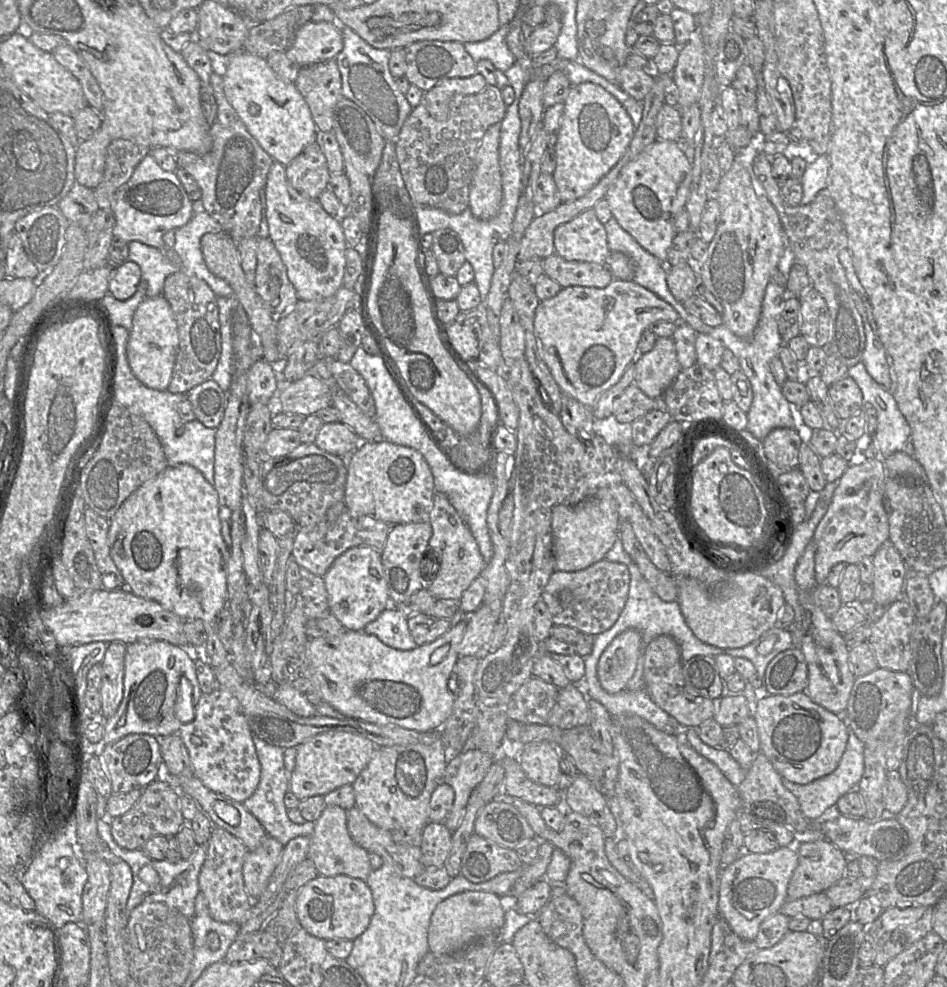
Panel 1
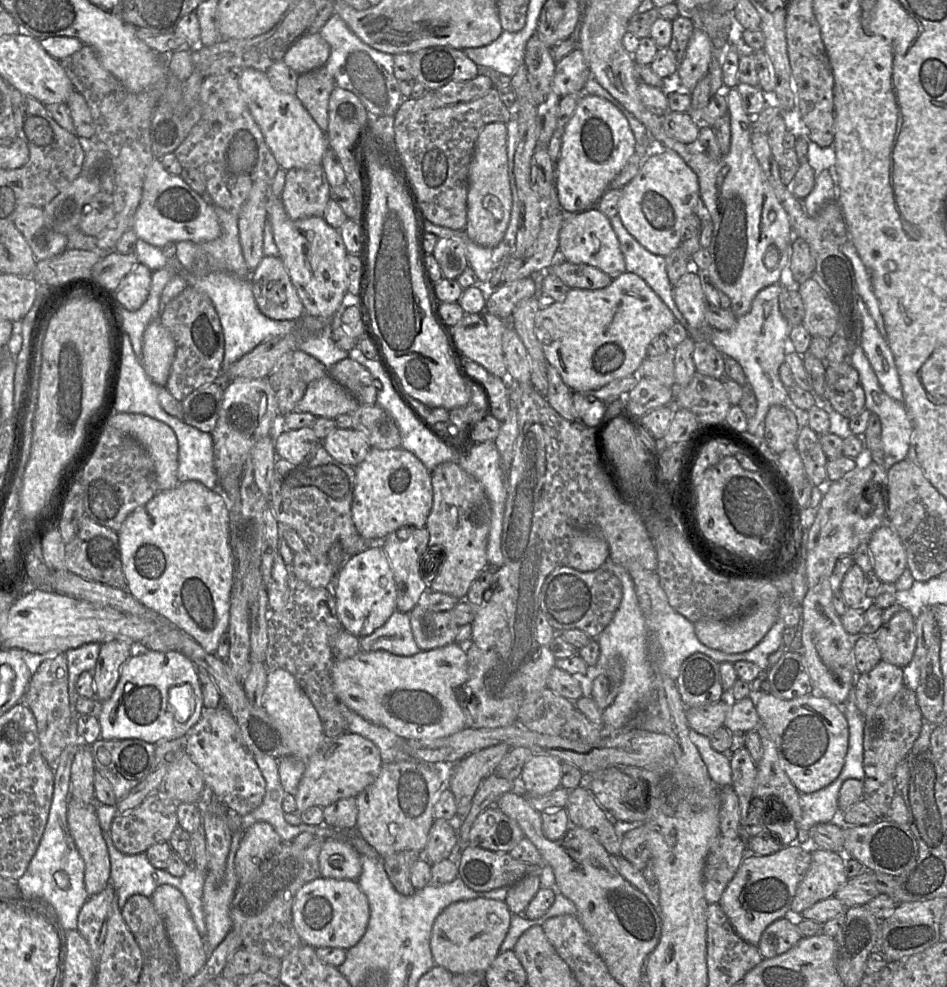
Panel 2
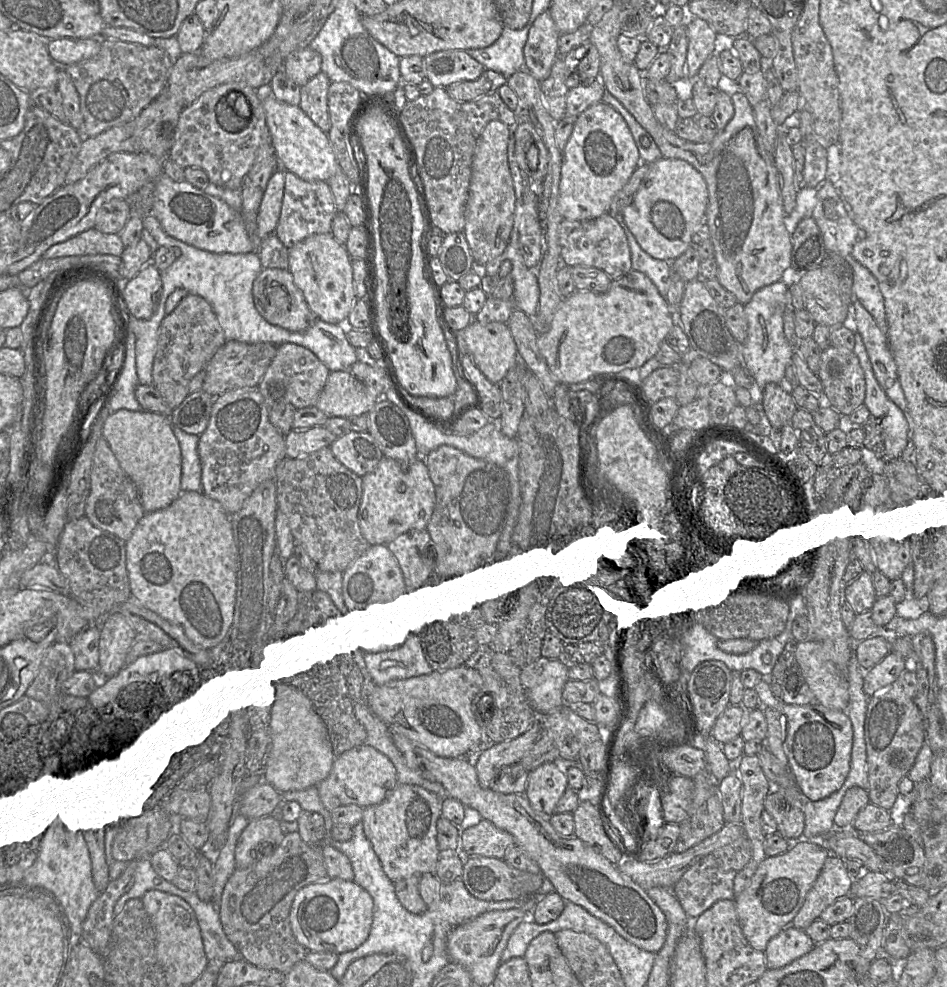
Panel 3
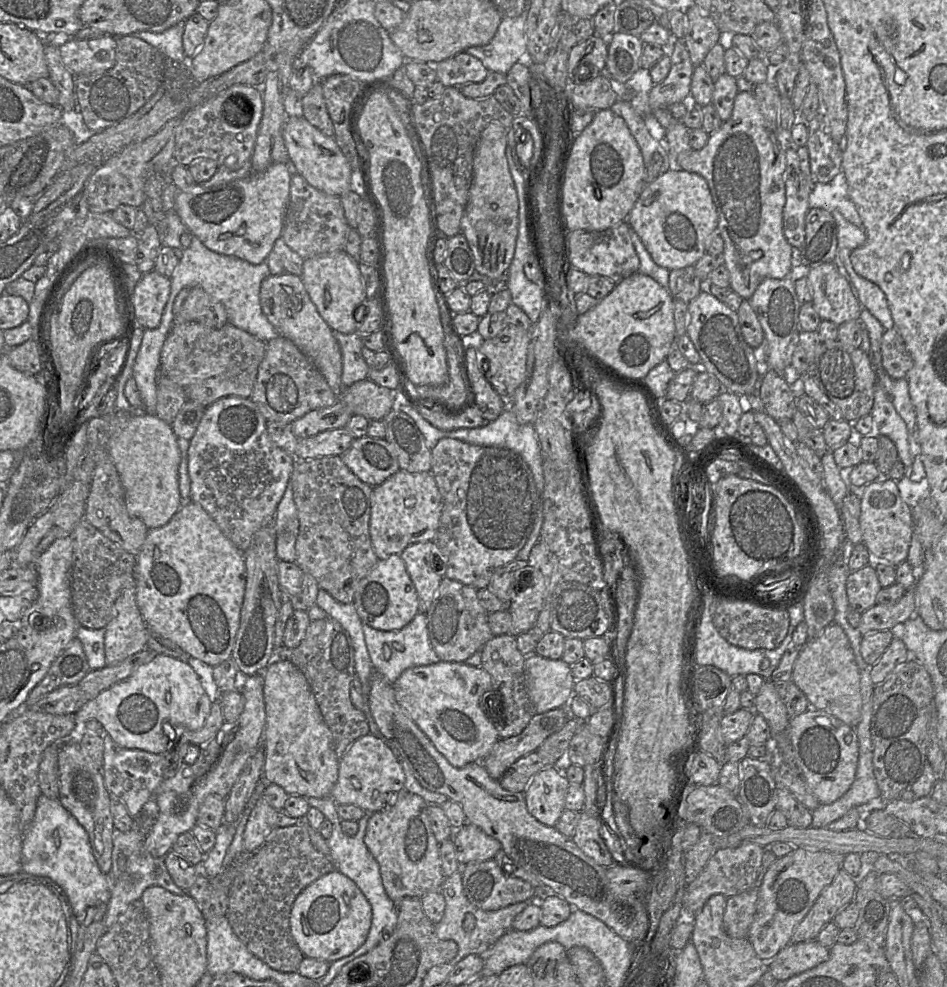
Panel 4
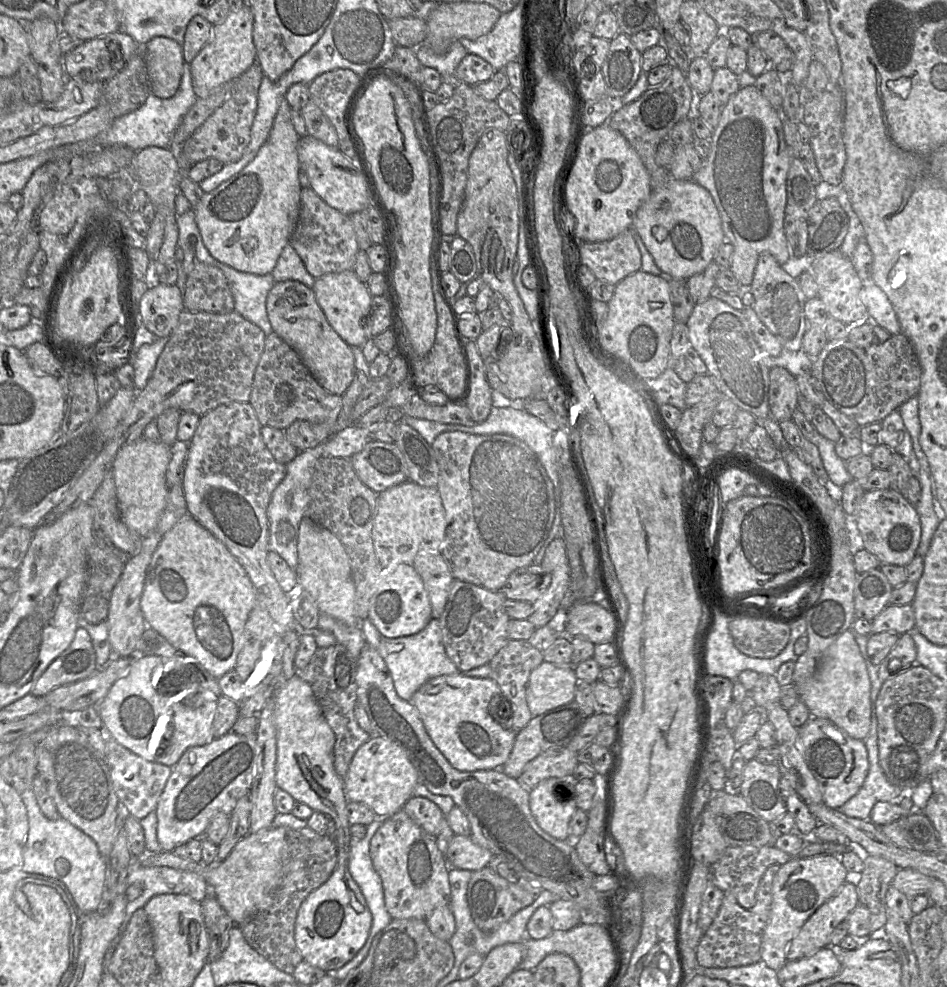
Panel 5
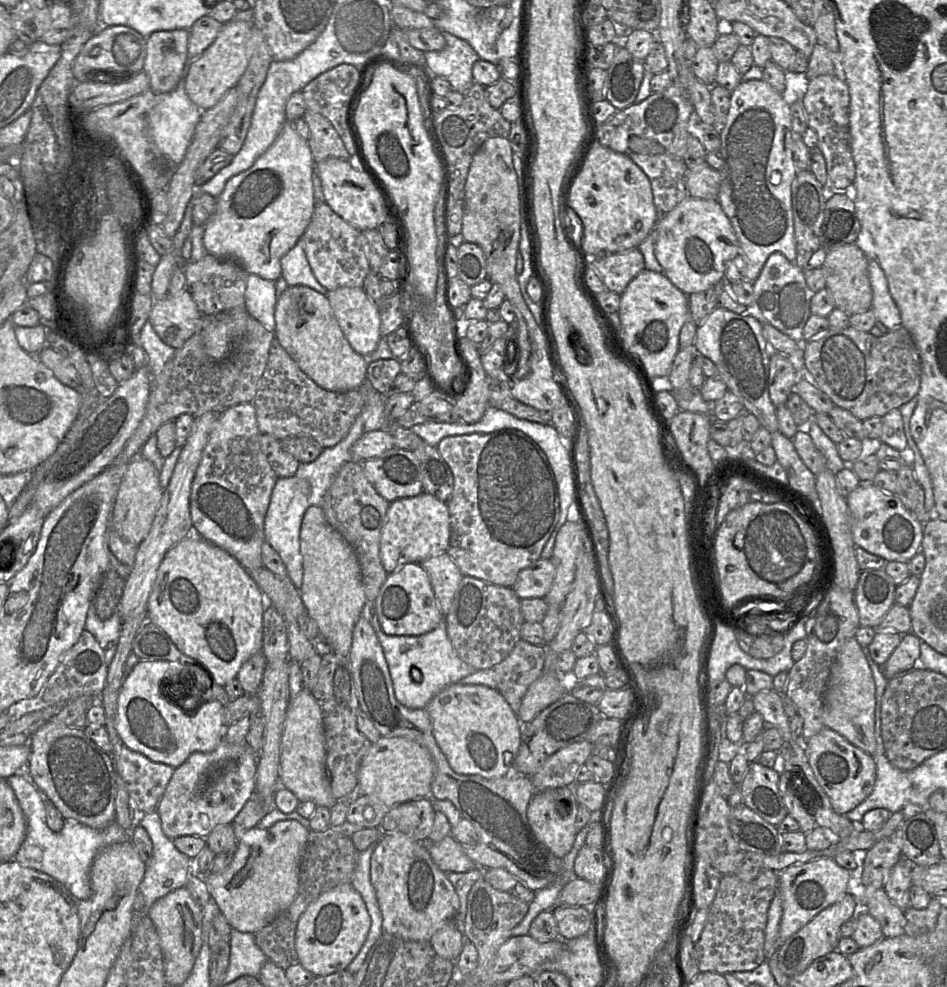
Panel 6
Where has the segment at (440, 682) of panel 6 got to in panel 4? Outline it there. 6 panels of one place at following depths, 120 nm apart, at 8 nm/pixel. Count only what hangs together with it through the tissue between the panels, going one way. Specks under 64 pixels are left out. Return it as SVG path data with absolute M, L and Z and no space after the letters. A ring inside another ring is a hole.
M418 612L407 625L399 630L378 630L363 623L363 634L374 671L387 678L391 684L395 683L407 668L440 661L429 640L425 613Z

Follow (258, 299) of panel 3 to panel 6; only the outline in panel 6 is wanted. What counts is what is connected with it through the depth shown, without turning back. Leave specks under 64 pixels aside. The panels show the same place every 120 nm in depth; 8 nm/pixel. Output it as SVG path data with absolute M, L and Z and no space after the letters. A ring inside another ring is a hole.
M303 285L288 286L277 299L274 317L277 341L319 387L347 392L367 379L368 364L345 338L326 295Z

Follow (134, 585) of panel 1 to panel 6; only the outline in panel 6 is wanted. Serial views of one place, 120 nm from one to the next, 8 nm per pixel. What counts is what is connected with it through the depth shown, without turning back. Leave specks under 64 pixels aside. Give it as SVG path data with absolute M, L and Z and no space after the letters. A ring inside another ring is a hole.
M193 532L193 534L186 537L174 547L172 547L162 560L151 594L148 599L147 616L148 621L152 622L168 634L173 643L183 654L193 658L201 665L203 665L211 673L216 683L224 687L230 681L237 678L242 665L246 661L248 661L256 653L262 651L263 615L267 606L268 603L263 592L257 583L253 580L250 573L240 564L240 562L223 548L204 540L200 536L196 535L195 532Z

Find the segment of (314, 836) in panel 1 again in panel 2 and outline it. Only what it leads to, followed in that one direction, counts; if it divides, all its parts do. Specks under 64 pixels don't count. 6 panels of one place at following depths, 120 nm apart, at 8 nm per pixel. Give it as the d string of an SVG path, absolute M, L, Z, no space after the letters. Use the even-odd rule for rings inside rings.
M339 832L332 838L326 838L319 853L319 868L321 877L337 880L357 881L361 874L360 855L348 842L347 837L339 837Z

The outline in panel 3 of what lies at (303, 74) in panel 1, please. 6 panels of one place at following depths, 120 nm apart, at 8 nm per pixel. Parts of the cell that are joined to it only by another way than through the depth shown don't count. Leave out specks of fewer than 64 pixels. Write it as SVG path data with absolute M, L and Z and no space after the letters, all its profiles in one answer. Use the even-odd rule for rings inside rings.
M322 71L300 89L300 108L323 132L331 127L328 109L329 77Z

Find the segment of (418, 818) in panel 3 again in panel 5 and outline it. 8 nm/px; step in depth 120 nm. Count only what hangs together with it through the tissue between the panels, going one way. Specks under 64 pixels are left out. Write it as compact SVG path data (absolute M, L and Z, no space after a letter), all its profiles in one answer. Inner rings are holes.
M402 809L382 819L370 841L372 865L379 875L384 904L392 919L426 920L432 911L449 905L449 866L437 848L435 838L428 835Z

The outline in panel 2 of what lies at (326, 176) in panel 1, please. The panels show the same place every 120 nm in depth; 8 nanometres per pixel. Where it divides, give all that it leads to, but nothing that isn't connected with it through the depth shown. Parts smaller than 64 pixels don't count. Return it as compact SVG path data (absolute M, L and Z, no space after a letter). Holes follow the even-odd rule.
M322 165L287 170L280 197L292 220L323 217L330 200L330 185Z

